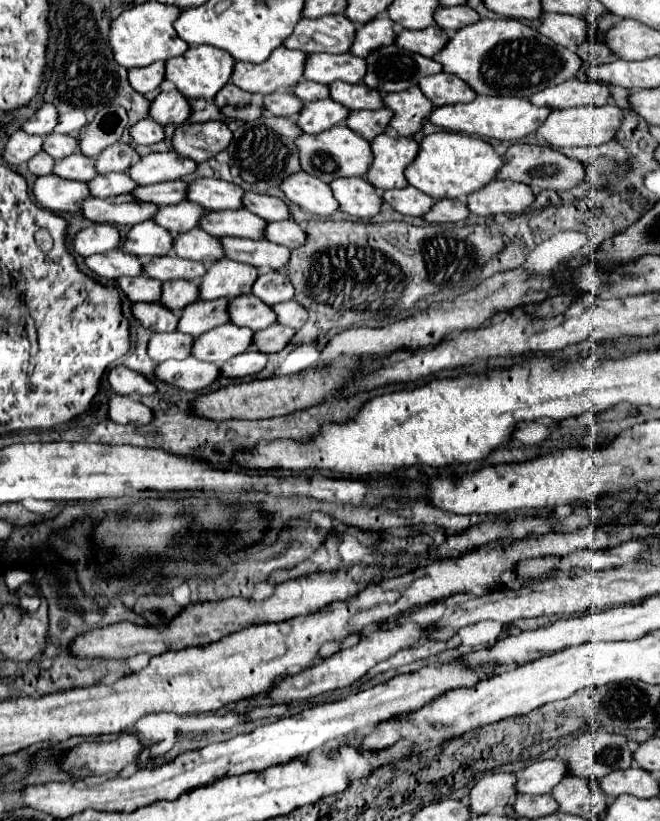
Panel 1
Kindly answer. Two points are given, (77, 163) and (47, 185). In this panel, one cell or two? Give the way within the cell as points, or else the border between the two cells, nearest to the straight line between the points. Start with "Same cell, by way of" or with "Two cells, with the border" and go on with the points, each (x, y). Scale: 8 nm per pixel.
Two cells, with the border (52, 174), (58, 175), (60, 178), (63, 179), (72, 179), (73, 181), (88, 183)

